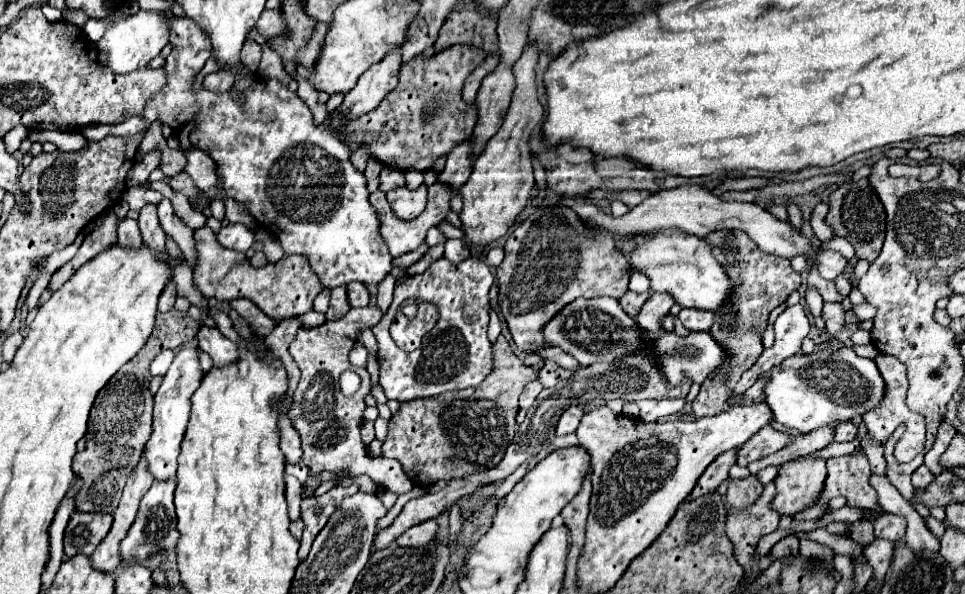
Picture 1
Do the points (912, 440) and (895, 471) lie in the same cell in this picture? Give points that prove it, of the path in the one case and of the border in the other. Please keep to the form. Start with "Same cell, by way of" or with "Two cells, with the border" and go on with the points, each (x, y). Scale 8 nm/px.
Two cells, with the border (904, 424), (907, 426), (907, 430), (896, 444), (893, 457), (899, 463), (908, 463), (924, 451)

